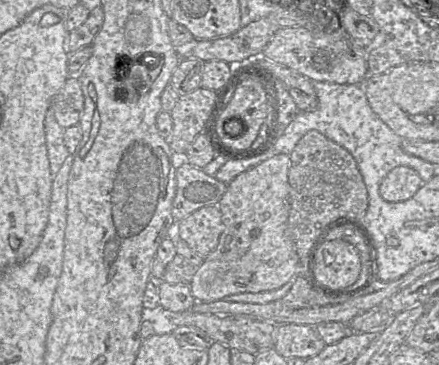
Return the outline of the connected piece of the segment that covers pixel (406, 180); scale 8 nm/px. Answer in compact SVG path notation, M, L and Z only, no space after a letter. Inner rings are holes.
M397 166L384 177L379 192L386 201L400 202L411 198L423 184L416 170L408 166Z

